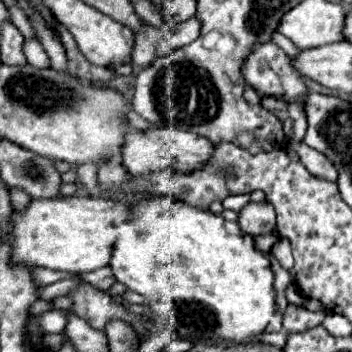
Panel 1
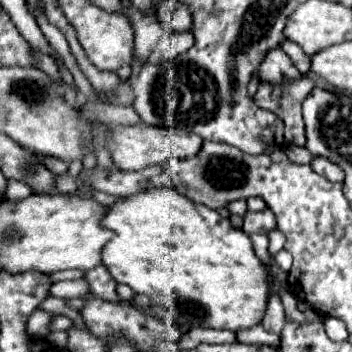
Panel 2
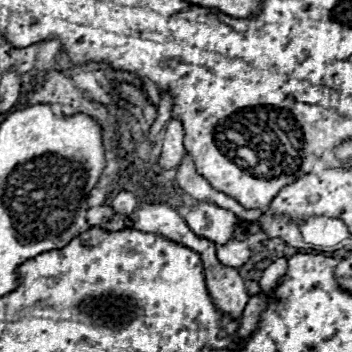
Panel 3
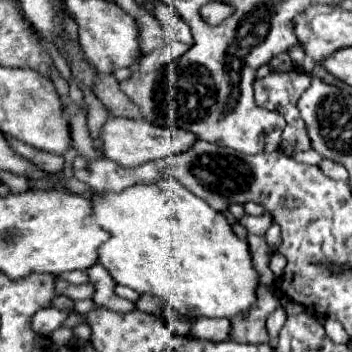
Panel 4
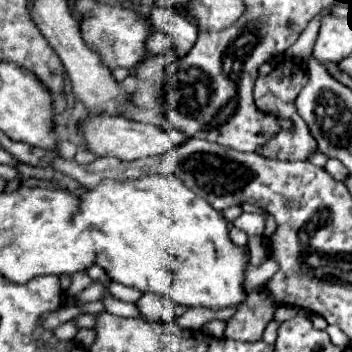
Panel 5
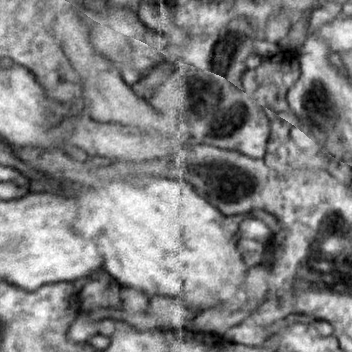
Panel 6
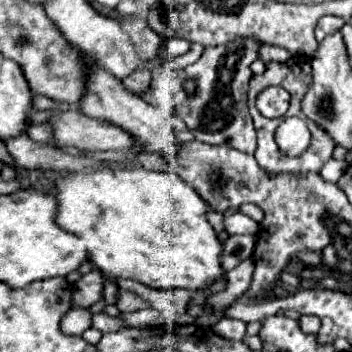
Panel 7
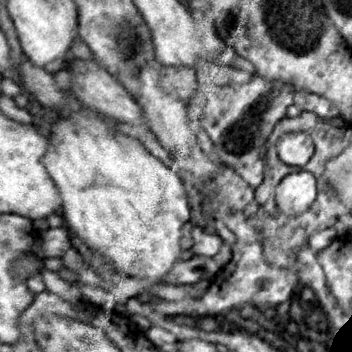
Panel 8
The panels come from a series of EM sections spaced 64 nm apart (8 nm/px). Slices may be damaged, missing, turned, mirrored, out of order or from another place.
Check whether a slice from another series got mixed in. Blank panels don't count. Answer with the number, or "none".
3

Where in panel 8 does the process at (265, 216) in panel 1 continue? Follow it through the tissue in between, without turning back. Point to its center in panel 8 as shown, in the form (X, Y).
(208, 246)

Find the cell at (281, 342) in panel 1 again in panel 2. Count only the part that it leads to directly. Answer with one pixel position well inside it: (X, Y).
(255, 336)

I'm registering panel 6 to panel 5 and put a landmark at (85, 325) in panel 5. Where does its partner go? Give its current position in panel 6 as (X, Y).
(95, 330)

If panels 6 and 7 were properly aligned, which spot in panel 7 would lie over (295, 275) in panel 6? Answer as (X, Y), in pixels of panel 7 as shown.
(285, 270)

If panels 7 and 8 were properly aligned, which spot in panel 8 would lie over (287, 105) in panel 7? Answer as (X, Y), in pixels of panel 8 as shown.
(307, 158)

